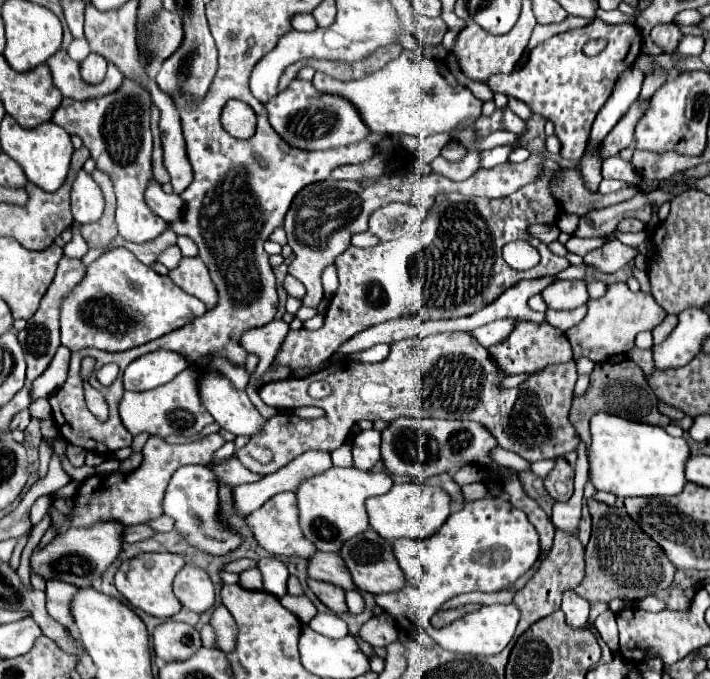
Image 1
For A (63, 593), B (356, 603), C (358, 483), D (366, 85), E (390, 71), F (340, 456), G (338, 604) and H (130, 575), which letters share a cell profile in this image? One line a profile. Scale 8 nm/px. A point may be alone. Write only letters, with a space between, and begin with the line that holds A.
A
B
C
D E
F
G
H

